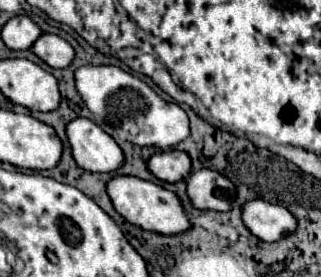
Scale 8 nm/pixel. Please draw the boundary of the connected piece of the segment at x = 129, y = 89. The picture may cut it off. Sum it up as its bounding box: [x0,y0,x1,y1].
[75,66,191,150]

